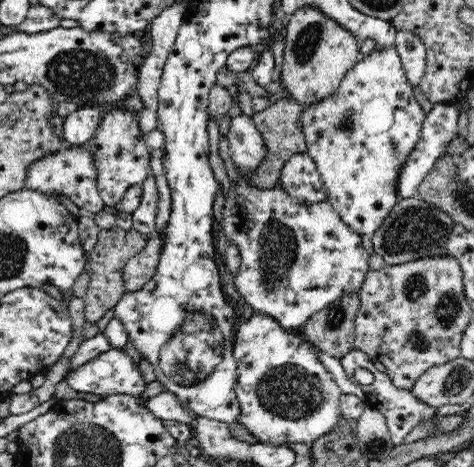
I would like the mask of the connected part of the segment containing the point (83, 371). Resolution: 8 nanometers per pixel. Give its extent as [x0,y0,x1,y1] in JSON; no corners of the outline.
[64,348,147,399]

